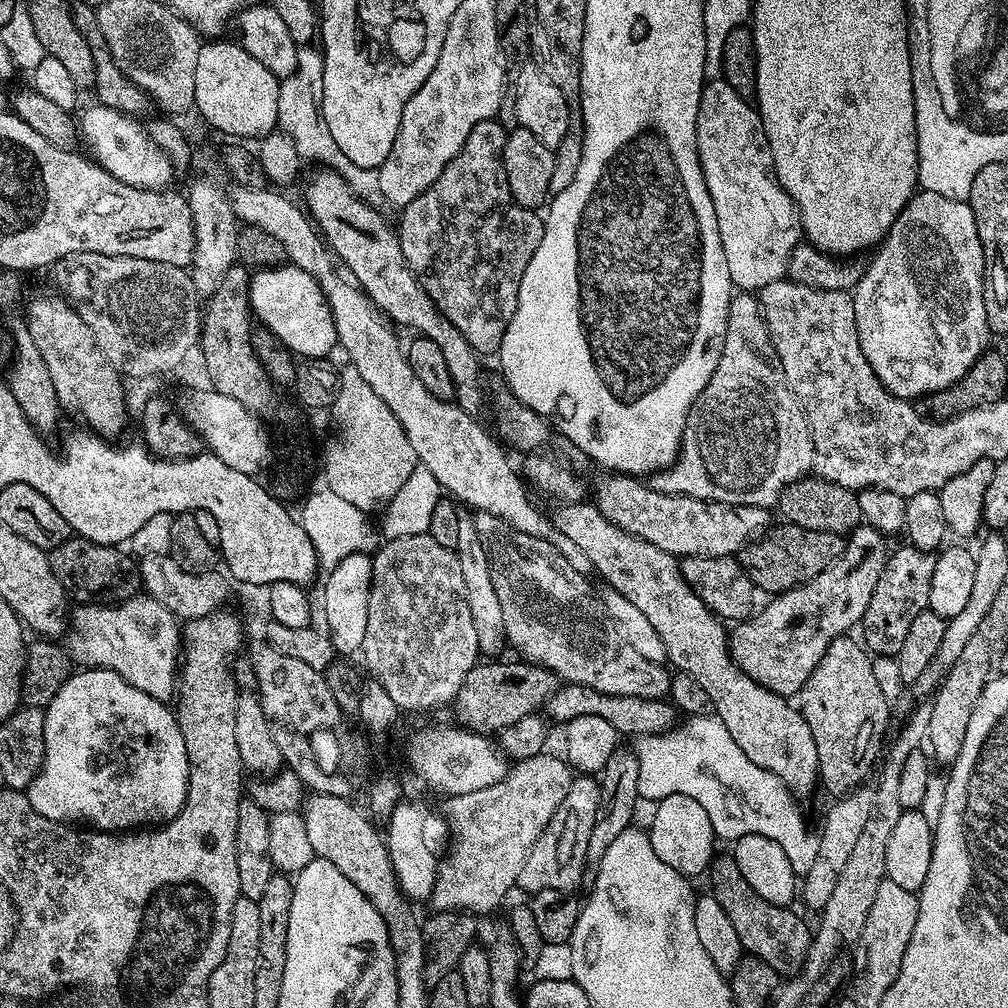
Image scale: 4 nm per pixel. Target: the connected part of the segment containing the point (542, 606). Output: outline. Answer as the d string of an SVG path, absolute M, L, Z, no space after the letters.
M476 512L474 518L475 539L480 541L485 553L488 551L486 567L501 602L507 643L512 643L525 661L552 671L564 684L588 686L602 694L662 700L671 693L673 673L664 664L650 662L650 658L630 646L623 632L616 634L615 628L605 619L596 600L589 596L584 580L572 573L571 569L567 569L568 558L554 545L512 528L505 520L489 512Z

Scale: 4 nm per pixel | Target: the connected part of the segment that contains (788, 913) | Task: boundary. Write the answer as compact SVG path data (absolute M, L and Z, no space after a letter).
M731 854L724 856L717 855L710 865L710 877L712 876L711 895L716 897L716 901L722 906L722 910L726 910L726 918L730 918L730 922L734 922L734 928L739 932L739 938L744 943L747 953L750 953L755 959L766 962L770 966L774 966L774 970L781 974L796 974L803 964L809 963L812 955L812 942L814 937L813 929L808 928L808 924L799 916L798 913L792 912L791 907L783 908L777 904L766 902L766 898L762 898L762 894L758 894L754 890L754 886L750 886L750 882L746 882L746 878L742 878L742 870L738 870L738 862L734 862Z

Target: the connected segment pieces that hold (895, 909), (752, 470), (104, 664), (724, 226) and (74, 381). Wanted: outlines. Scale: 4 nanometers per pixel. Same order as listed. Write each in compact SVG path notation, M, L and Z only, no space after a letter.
M887 878L880 883L878 894L874 896L874 902L870 906L862 937L864 973L860 976L860 992L866 999L875 1001L884 997L888 988L898 978L902 971L904 955L912 945L912 935L919 913L920 898L917 893L906 890L905 887L898 886L898 882Z
M733 295L724 353L690 417L690 435L685 437L675 465L655 473L650 485L653 490L666 495L693 496L699 500L716 500L720 504L771 509L779 505L784 492L795 480L803 480L809 475L816 460L816 443L805 407L788 384L771 339L764 337L768 331L764 309L756 302L744 304L740 296L743 295Z
M137 594L129 595L127 598L121 599L119 602L112 602L116 604L104 604L108 602L84 602L79 605L80 608L76 613L71 613L70 616L70 628L74 631L69 631L68 644L66 643L66 651L71 663L76 666L83 666L84 668L105 668L110 670L114 674L118 674L126 682L130 682L130 686L134 686L138 690L142 690L146 694L150 694L150 698L155 700L163 700L165 702L171 701L173 699L174 693L178 688L178 669L182 663L182 624L181 621L176 617L173 612L166 610L166 606L162 606L162 602L158 602L152 596L147 594Z
M712 78L704 85L694 131L696 148L700 151L700 168L704 171L704 184L708 187L709 198L712 199L711 211L718 218L718 230L733 285L737 289L759 290L770 282L785 279L788 257L801 239L802 228L798 223L798 212L791 196L776 179L772 148L768 145L768 135L759 111L740 93L735 92L727 80Z
M49 294L36 296L26 311L30 335L46 362L57 390L61 409L81 420L87 431L101 438L113 438L120 432L120 419L124 416L124 388L120 373L106 362L106 354L98 350L98 342L90 334L86 322L78 318L71 304L60 304Z

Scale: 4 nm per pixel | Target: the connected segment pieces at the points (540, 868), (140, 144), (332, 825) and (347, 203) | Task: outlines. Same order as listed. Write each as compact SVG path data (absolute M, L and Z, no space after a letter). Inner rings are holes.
M580 774L573 779L562 806L558 806L554 818L545 826L544 833L536 839L532 853L526 858L526 866L522 866L518 884L525 893L540 892L540 886L546 886L546 890L563 892L576 890L580 879L584 876L584 867L588 864L588 854L590 855L592 847L592 831L599 814L601 799L601 781L595 775ZM554 822L560 822L560 826L556 826Z
M100 103L78 116L78 136L84 139L91 159L104 168L111 176L135 188L164 190L169 187L174 165L157 144L148 137L147 131L131 115L110 109Z
M319 794L309 795L305 799L302 805L302 815L306 824L306 834L310 837L310 846L319 859L329 860L334 866L338 866L338 870L342 870L342 874L346 874L346 878L350 878L350 882L354 882L354 886L358 886L358 890L362 890L362 894L366 894L366 898L374 906L374 910L378 910L378 914L386 922L392 949L396 951L398 986L401 986L401 984L420 984L420 976L424 973L424 946L421 925L418 923L418 919L416 920L415 914L412 913L413 905L400 891L400 884L396 880L396 871L392 865L388 845L381 829L379 832L368 821L367 814L362 809L355 808L351 804L352 802L347 796L321 796Z
M324 166L308 180L308 185L304 188L304 200L306 212L314 221L321 237L326 241L329 249L334 253L335 259L341 265L352 271L351 279L362 289L365 296L376 305L395 325L405 324L408 328L413 328L413 333L430 338L442 346L442 354L446 357L446 367L450 369L450 378L454 378L456 387L455 403L460 405L462 410L476 414L479 413L480 403L484 400L484 392L480 389L480 360L481 357L462 338L450 321L434 306L434 302L426 294L426 290L418 282L418 278L408 268L408 263L404 260L404 255L400 249L400 238L395 227L392 228L384 221L384 216L379 211L379 207L367 204L357 196L356 191L348 184L347 180L339 172Z

